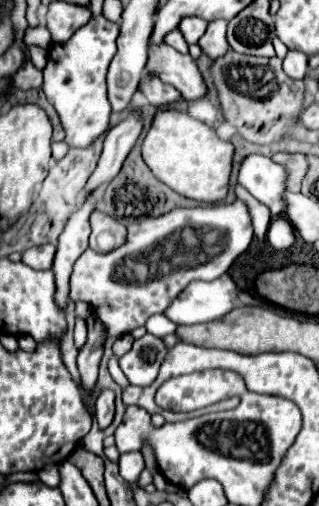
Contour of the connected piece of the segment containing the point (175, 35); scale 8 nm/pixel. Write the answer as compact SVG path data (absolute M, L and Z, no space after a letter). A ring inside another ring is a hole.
M176 29L176 31L170 31L166 37L164 37L164 41L168 43L168 45L172 45L176 51L180 51L180 53L188 53L188 43L186 43L186 39L182 37L182 33Z

